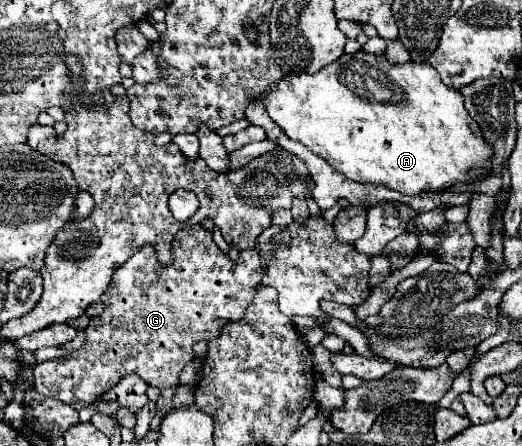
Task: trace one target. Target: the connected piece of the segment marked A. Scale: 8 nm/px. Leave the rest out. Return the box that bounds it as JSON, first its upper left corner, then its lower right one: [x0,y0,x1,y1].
[264,52,492,194]

